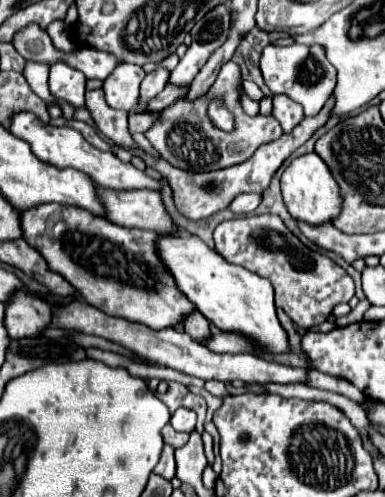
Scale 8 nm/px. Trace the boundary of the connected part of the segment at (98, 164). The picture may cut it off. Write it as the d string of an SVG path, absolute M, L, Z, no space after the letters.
M17 113L13 117L11 123L11 133L23 141L27 141L31 145L31 151L35 151L35 155L45 161L51 163L53 167L59 169L77 169L87 173L95 185L105 187L105 189L113 189L113 191L131 191L131 189L153 189L153 191L161 191L161 183L147 177L143 171L135 169L131 163L123 163L119 157L115 157L109 151L99 151L97 147L93 147L91 143L87 143L79 131L71 129L71 127L51 127L47 123L41 123L33 113Z

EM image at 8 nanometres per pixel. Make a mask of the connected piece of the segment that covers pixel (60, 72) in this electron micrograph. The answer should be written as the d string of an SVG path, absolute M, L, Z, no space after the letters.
M55 63L51 65L49 71L49 91L73 107L83 107L85 105L85 75L77 69L71 69L65 63Z

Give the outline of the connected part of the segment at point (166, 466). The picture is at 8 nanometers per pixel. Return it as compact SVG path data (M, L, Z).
M165 445L161 459L157 463L157 467L153 469L157 475L163 475L165 479L173 479L175 477L175 459L173 459L173 447Z

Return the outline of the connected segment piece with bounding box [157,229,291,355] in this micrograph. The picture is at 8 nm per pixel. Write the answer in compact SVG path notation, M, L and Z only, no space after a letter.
M179 229L177 235L159 237L157 251L165 267L173 273L179 289L213 325L221 331L239 331L239 335L243 333L247 339L255 339L255 343L259 343L259 347L267 347L271 355L291 353L287 333L275 313L273 287L267 279L239 265L227 263L217 251L209 249L203 241L183 229Z

